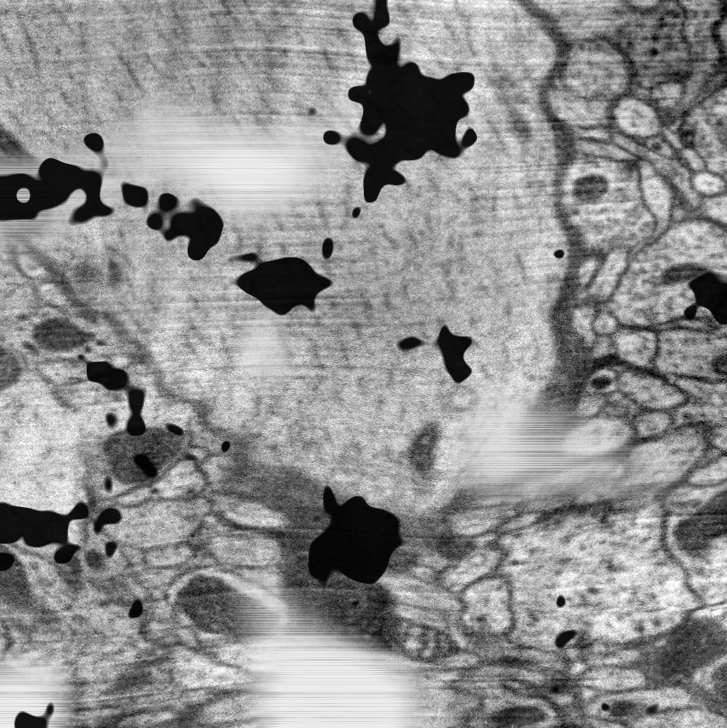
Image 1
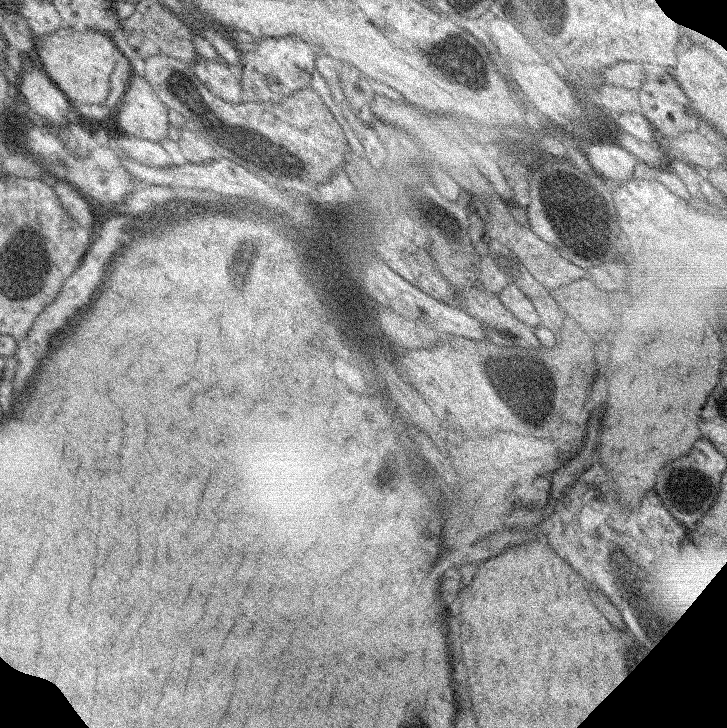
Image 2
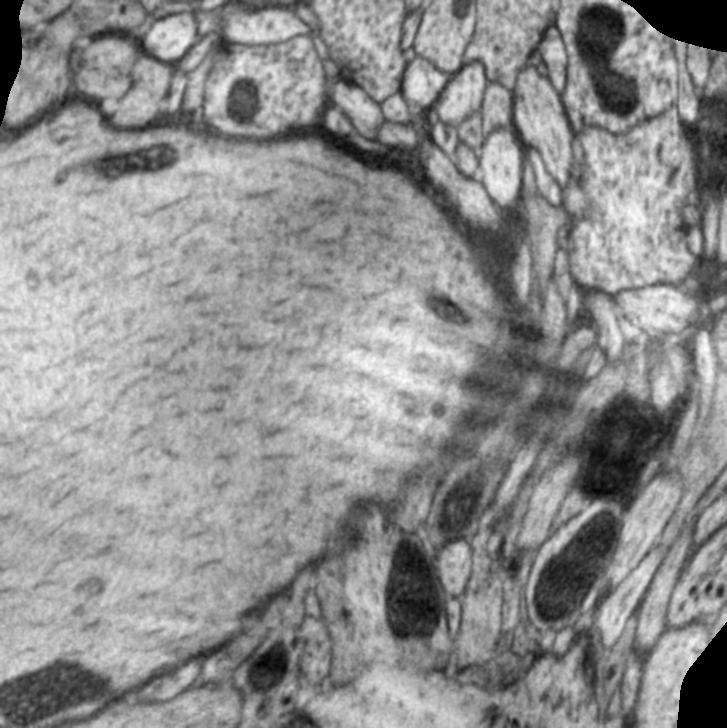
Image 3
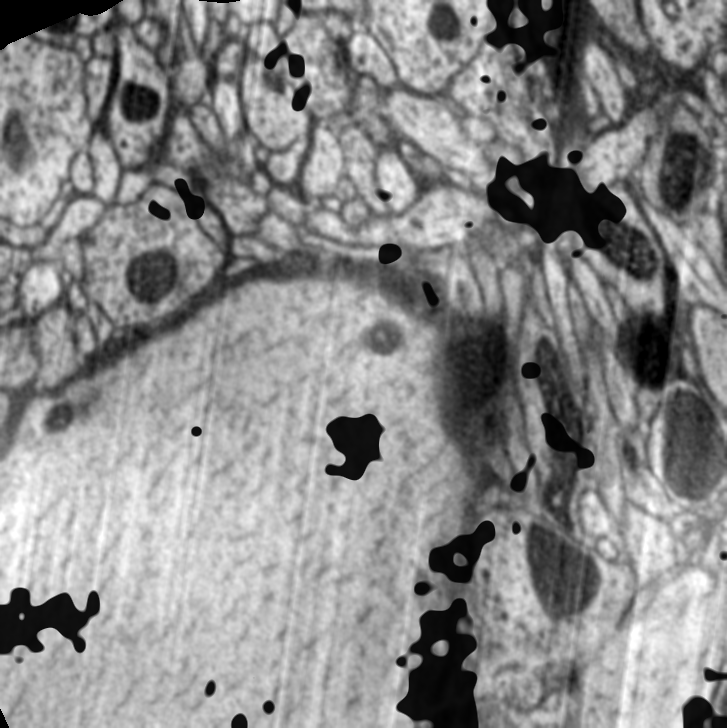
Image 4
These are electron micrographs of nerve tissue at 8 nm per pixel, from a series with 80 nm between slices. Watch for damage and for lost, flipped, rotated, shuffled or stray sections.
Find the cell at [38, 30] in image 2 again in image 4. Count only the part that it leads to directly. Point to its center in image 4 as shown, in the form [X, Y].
[264, 42]

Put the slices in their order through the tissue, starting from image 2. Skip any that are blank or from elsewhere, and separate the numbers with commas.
2, 4, 3, 1

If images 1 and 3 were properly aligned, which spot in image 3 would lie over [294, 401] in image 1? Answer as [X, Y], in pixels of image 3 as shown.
[386, 421]

